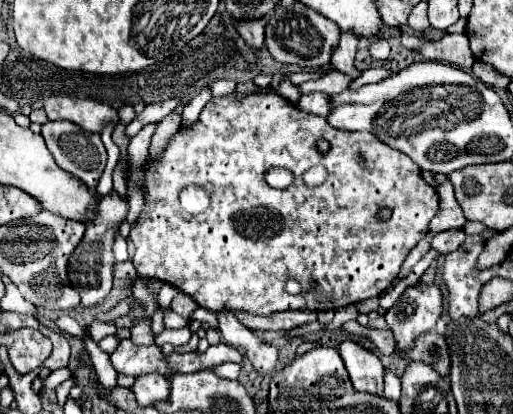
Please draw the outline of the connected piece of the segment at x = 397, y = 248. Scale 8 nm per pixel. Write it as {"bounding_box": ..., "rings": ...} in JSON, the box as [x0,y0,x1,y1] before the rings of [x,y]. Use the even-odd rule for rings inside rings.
{"bounding_box":[130,92,438,316],"rings":[[[256,92],[256,94],[248,94],[238,98],[236,94],[228,94],[222,98],[212,98],[204,110],[200,112],[198,120],[190,126],[190,128],[180,128],[176,132],[176,136],[166,144],[164,152],[160,154],[160,158],[156,160],[146,160],[144,164],[144,210],[138,214],[138,218],[134,220],[134,226],[130,230],[130,240],[134,244],[134,266],[138,270],[138,276],[144,278],[156,278],[162,282],[168,282],[176,288],[180,288],[184,294],[192,296],[202,308],[208,308],[212,312],[222,312],[222,310],[246,310],[258,316],[268,316],[270,312],[280,312],[280,310],[338,310],[344,308],[348,304],[356,304],[362,300],[368,300],[372,296],[378,296],[380,292],[388,290],[392,286],[392,282],[396,280],[400,266],[404,262],[404,258],[410,254],[410,250],[428,234],[428,224],[430,220],[436,216],[438,212],[438,194],[436,190],[424,182],[420,168],[402,152],[386,146],[380,138],[376,138],[372,132],[346,132],[346,130],[334,130],[330,128],[328,120],[316,114],[306,114],[302,110],[298,110],[292,102],[288,102],[286,98],[278,96],[276,92]],[[318,138],[326,138],[332,146],[328,150],[326,156],[320,156],[316,150],[316,140]],[[322,164],[328,170],[328,178],[324,184],[316,186],[316,188],[308,188],[302,182],[302,174],[310,168]],[[272,166],[284,166],[294,174],[294,182],[284,188],[270,188],[264,180],[264,174],[268,168]],[[186,186],[200,186],[210,194],[210,206],[206,212],[200,214],[188,214],[180,208],[180,200],[178,194],[182,188]],[[382,208],[392,208],[392,218],[382,222],[378,220],[378,212]],[[288,278],[296,278],[302,286],[302,292],[296,296],[290,296],[284,288]]]}

